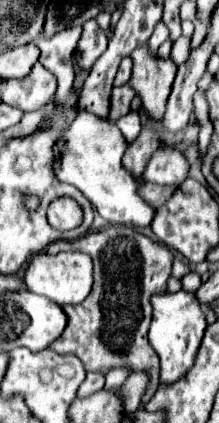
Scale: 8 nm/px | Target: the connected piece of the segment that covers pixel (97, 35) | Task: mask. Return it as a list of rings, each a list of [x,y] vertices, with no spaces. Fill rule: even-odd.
[[[94,20],[86,22],[82,38],[76,48],[76,64],[82,70],[90,70],[96,58],[106,50],[106,44],[108,44],[106,32],[102,32]]]

